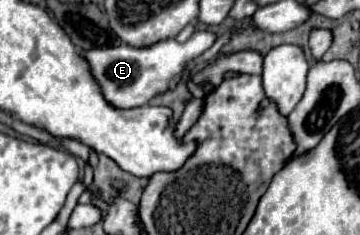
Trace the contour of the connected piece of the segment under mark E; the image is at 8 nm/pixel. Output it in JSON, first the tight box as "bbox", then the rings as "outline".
{"bbox":[84,30,218,108],"outline":[[[196,30],[184,44],[176,42],[174,38],[160,40],[146,48],[134,48],[130,44],[122,44],[116,48],[88,50],[84,52],[84,58],[88,58],[92,66],[92,74],[96,74],[96,80],[104,90],[104,98],[108,98],[112,106],[132,108],[132,106],[148,104],[156,94],[174,90],[182,80],[182,74],[186,72],[186,64],[192,58],[206,52],[216,42],[216,38],[218,36],[210,30]]]}

